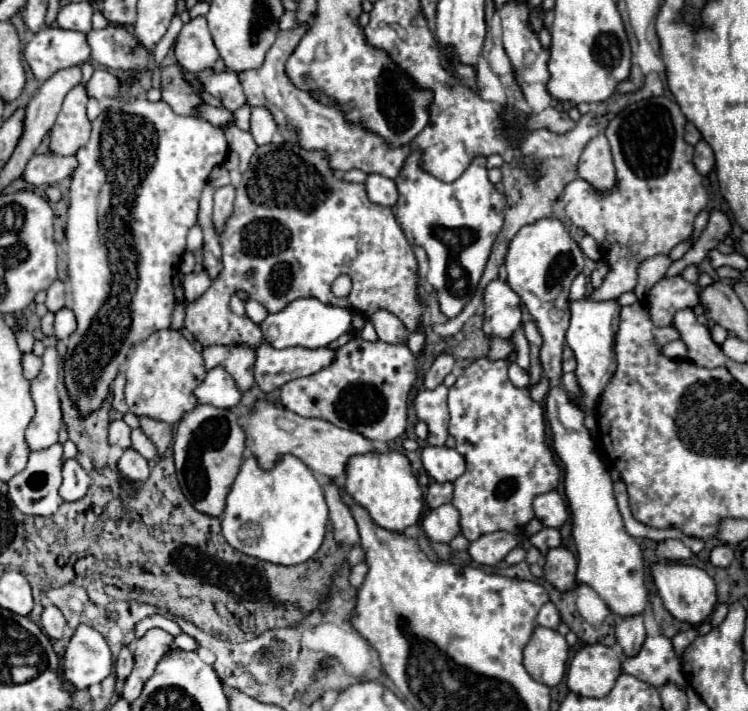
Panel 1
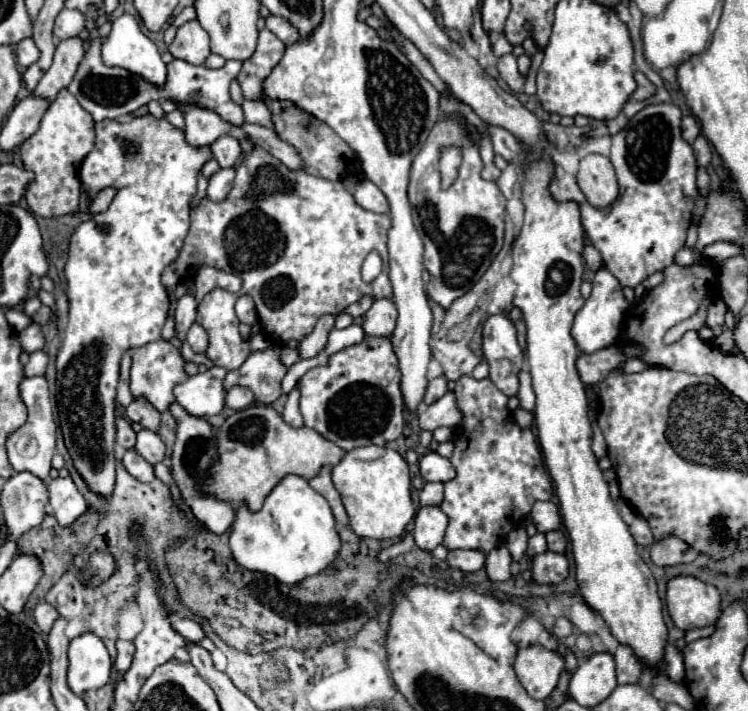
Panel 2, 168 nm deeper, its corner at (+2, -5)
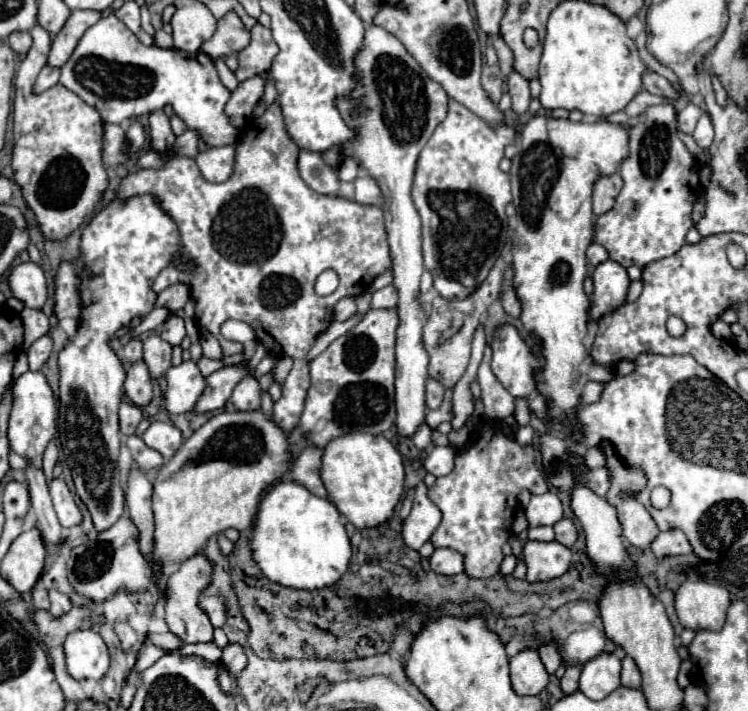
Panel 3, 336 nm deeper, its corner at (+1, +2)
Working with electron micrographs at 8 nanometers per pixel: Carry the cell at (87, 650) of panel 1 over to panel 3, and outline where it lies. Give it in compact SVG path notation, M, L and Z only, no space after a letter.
M74 631L64 643L66 669L74 679L102 679L108 671L110 657L102 637L92 631Z

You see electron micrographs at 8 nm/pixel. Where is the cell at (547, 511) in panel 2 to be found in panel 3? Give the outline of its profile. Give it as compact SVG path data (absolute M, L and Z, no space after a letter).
M542 493L542 495L532 495L528 507L526 507L526 519L530 527L538 525L554 525L562 519L562 503L558 495L554 493Z

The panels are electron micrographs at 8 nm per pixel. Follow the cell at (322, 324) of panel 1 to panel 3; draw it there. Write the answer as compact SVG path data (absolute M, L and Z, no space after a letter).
M344 297L334 307L334 319L336 321L346 321L354 313L356 313L356 301L354 301L354 297Z

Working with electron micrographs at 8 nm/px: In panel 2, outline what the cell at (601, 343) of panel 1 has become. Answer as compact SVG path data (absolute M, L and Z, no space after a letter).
M599 268L595 274L595 280L593 280L593 292L587 298L585 306L577 312L573 328L571 328L571 336L577 344L577 348L583 354L595 354L595 352L603 350L605 346L615 344L617 338L621 336L621 330L623 330L627 306L629 304L623 298L623 288L619 286L617 278L607 268Z

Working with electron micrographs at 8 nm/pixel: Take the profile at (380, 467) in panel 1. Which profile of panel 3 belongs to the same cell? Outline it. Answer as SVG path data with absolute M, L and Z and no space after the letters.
M346 433L334 437L322 449L320 477L328 491L328 499L358 529L388 521L404 493L402 457L384 435Z

